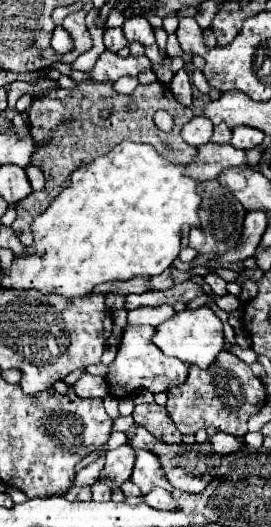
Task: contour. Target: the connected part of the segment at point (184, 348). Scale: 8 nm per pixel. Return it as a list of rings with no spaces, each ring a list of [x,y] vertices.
[[[200,307],[200,309],[184,309],[176,313],[172,319],[156,327],[154,335],[154,345],[162,349],[164,355],[176,357],[184,361],[186,365],[196,365],[200,369],[208,369],[220,351],[224,351],[224,323],[220,317],[210,309],[210,307]]]

